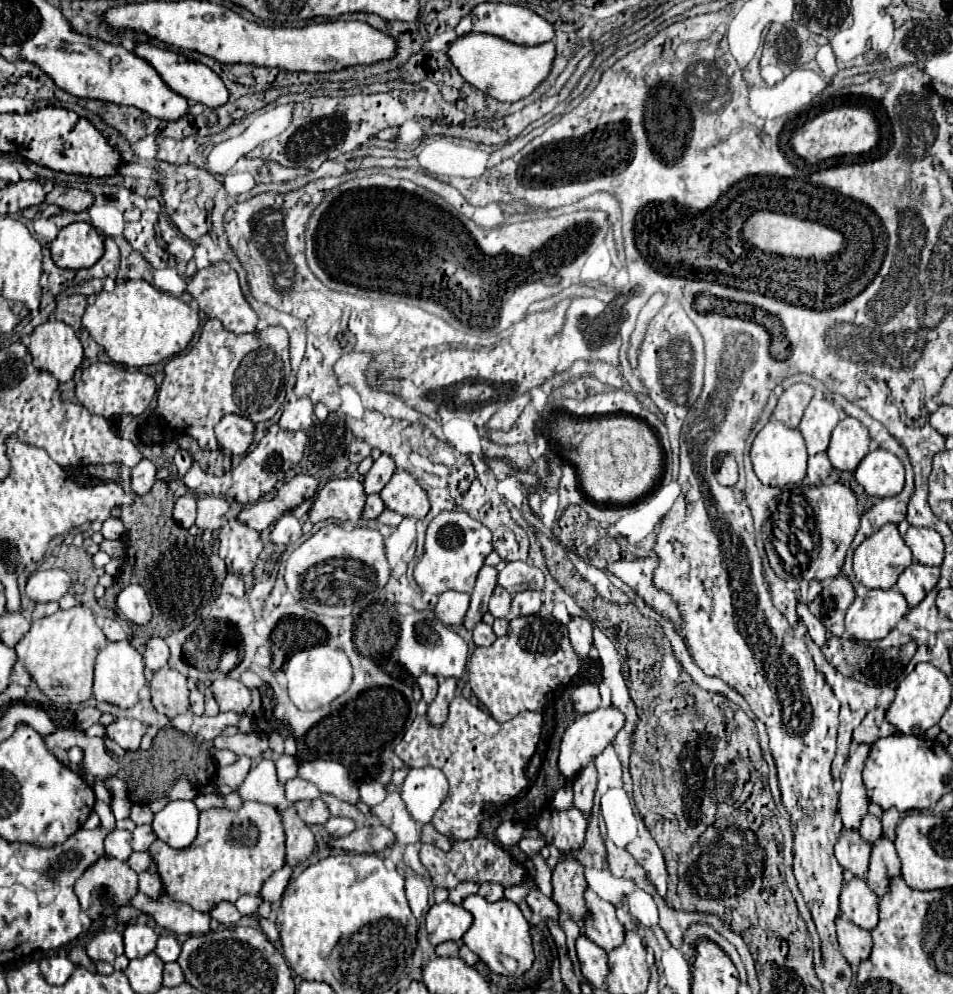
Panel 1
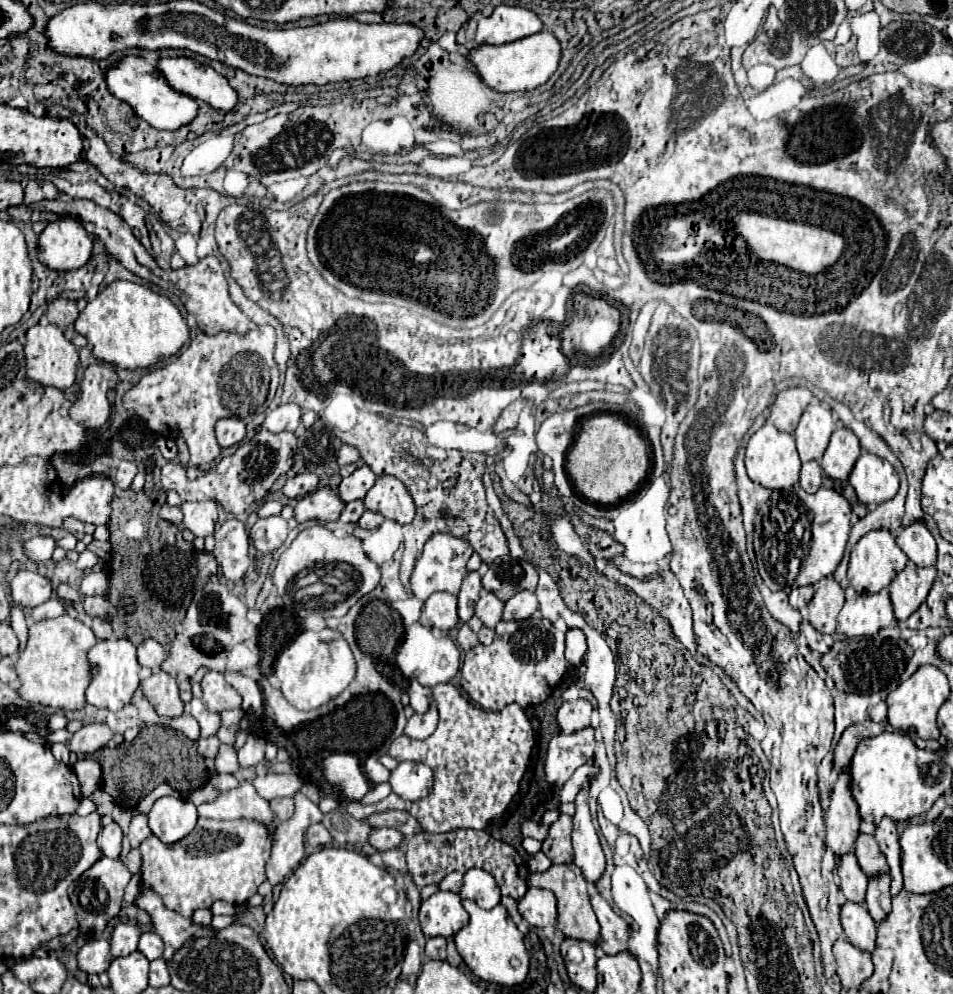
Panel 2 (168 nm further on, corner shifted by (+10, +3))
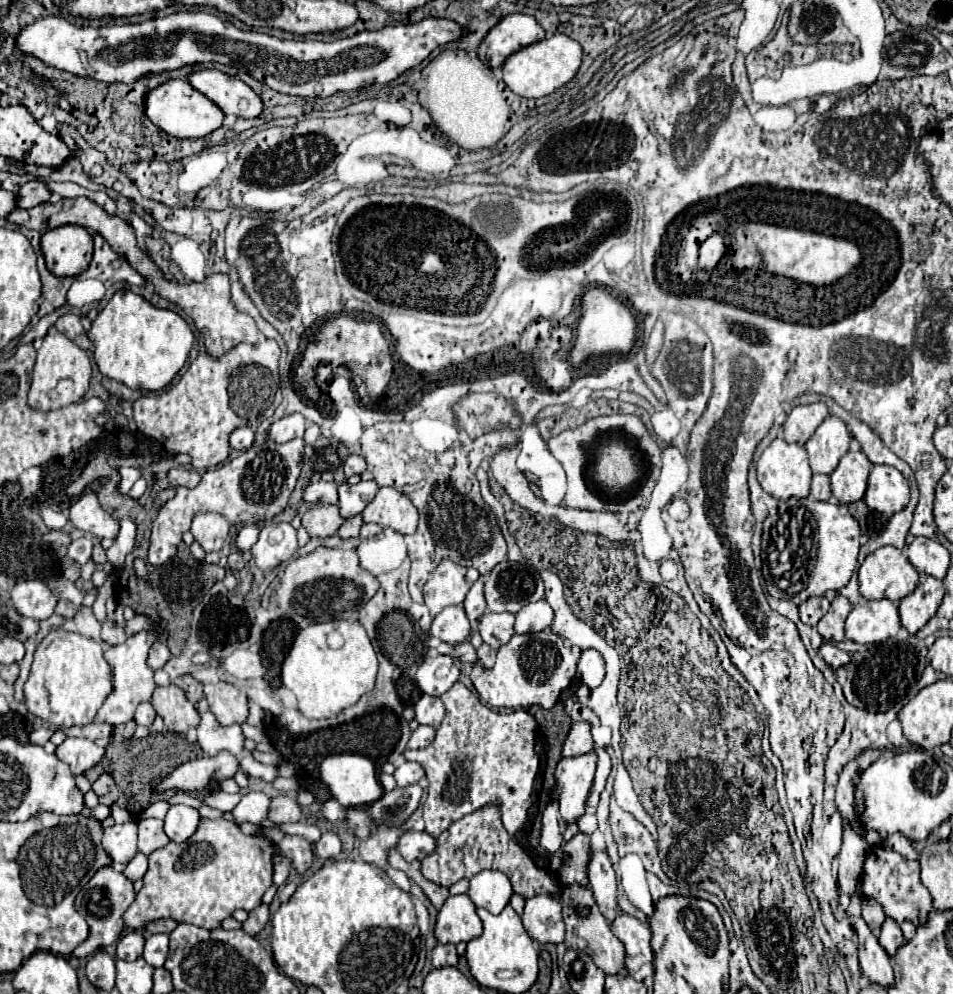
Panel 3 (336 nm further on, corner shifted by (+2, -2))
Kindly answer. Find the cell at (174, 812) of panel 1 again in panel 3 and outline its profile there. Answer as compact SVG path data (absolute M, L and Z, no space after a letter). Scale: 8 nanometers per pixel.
M173 805L165 815L165 835L175 843L183 843L197 831L199 823L201 815L197 809L187 805Z

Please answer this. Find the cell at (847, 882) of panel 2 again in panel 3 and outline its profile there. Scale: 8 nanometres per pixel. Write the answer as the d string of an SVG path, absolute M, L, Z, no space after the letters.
M863 899L863 919L871 927L871 931L877 933L877 929L881 927L881 923L885 919L885 913L883 913L883 909L881 909L881 905L877 901Z

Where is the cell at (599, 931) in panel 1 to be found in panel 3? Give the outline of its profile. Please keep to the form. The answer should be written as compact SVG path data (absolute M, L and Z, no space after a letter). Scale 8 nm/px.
M619 911L611 923L611 931L625 945L625 967L629 973L635 973L641 965L653 961L653 949L649 945L651 929L647 923Z

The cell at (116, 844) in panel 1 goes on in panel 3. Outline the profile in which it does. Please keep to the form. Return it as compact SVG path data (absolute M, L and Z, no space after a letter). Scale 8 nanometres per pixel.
M129 821L105 829L103 849L115 863L129 863L137 853L137 823Z

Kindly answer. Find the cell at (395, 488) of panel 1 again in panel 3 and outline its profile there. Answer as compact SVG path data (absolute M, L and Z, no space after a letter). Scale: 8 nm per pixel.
M381 487L361 515L365 523L379 523L403 535L413 535L419 523L417 507L393 487Z

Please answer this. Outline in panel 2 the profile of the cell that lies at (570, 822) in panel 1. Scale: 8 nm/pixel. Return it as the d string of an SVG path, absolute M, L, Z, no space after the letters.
M561 814L561 818L555 824L551 824L549 838L543 840L541 850L553 864L571 864L573 862L571 830L573 830L573 818L567 814Z

